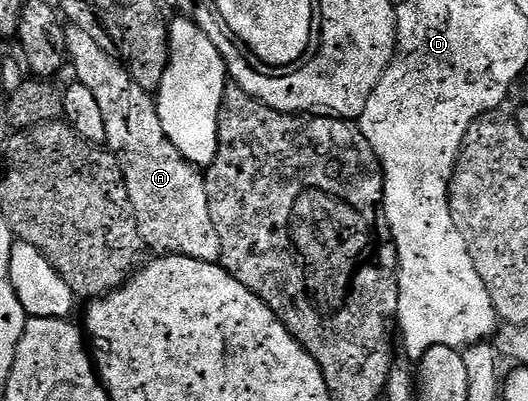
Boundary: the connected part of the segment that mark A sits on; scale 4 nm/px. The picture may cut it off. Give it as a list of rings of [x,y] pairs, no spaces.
[[[70,26],[65,33],[68,62],[73,63],[76,82],[85,83],[99,101],[107,125],[107,147],[117,157],[125,175],[127,193],[135,209],[139,233],[153,253],[182,255],[216,263],[221,257],[221,242],[211,221],[211,205],[206,176],[187,162],[163,133],[154,96],[131,77],[124,62],[112,59],[106,48],[95,45],[83,29]]]

